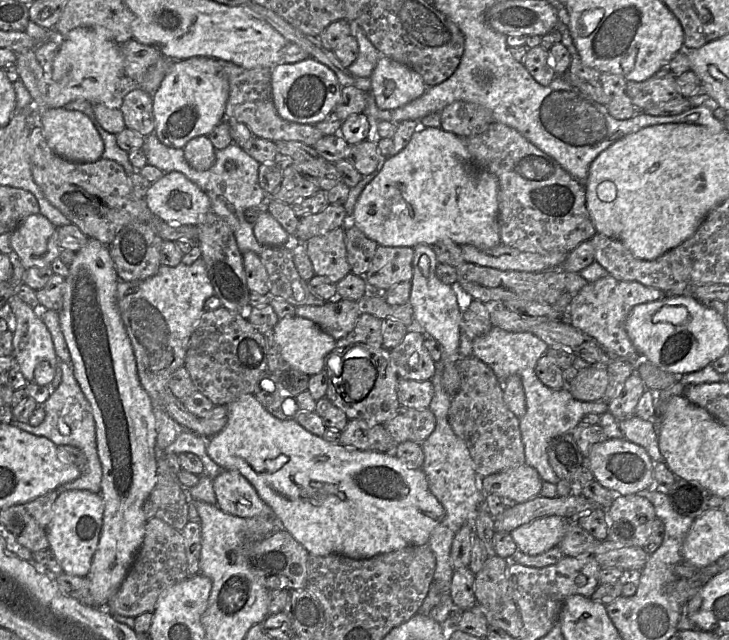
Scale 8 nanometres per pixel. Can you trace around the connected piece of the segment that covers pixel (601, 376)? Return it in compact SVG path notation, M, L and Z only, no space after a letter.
M592 365L578 370L576 377L568 384L568 391L578 401L603 401L609 384L606 366Z

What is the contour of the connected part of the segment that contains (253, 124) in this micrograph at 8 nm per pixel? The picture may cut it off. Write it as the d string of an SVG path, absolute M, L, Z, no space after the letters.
M222 61L221 65L229 82L229 97L225 116L246 124L259 138L277 141L300 141L314 146L324 135L314 124L301 124L283 119L277 112L272 94L273 68L245 69L232 62Z

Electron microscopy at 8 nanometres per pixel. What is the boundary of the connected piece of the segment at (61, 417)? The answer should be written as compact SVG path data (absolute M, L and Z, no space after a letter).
M41 308L41 319L47 326L53 340L53 345L62 373L60 385L50 394L49 398L40 406L45 410L45 419L38 426L28 423L13 421L12 424L17 428L29 432L36 436L43 436L51 440L57 446L71 445L79 448L85 455L86 463L80 469L80 475L75 480L56 487L59 494L66 490L87 490L93 493L100 493L102 480L102 467L98 457L96 444L95 421L91 406L85 398L73 373L71 357L65 342L59 323L58 311Z

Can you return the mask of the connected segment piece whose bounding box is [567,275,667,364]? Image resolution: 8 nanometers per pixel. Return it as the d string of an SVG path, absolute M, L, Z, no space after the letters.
M608 275L595 282L588 282L572 298L567 309L567 321L573 327L596 339L608 352L627 359L632 364L641 364L644 357L638 353L626 332L626 319L636 305L663 300L666 297L667 294L660 289L636 281L617 280Z

